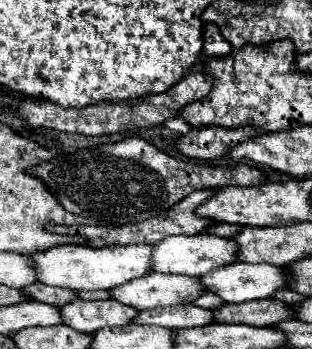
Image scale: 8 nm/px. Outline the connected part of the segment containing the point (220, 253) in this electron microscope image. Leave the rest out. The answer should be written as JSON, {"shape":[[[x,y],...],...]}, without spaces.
{"shape":[[[176,235],[176,237],[166,237],[160,243],[154,245],[154,271],[156,273],[176,273],[176,275],[194,275],[202,277],[214,269],[220,269],[224,265],[230,265],[238,261],[238,243],[230,237],[218,237],[218,235]]]}

